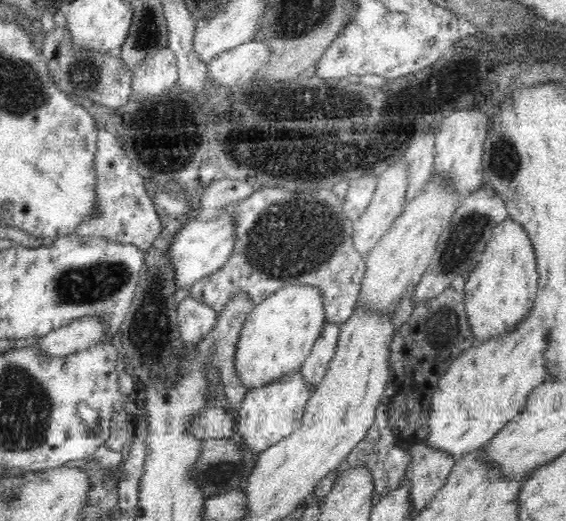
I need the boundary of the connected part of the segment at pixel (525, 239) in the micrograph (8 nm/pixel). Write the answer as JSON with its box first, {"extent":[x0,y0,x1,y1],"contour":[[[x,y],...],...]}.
{"extent":[464,216,539,341],"contour":[[[506,216],[494,226],[481,259],[472,268],[464,285],[464,303],[468,320],[476,332],[476,341],[482,340],[482,335],[496,335],[513,326],[534,305],[539,275],[530,232],[524,224]]]}

